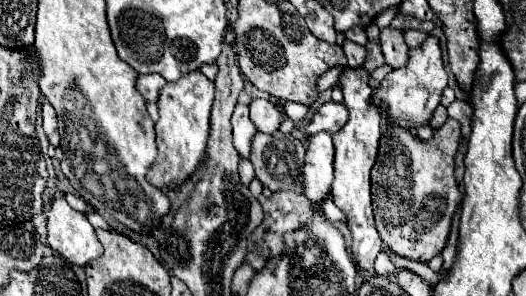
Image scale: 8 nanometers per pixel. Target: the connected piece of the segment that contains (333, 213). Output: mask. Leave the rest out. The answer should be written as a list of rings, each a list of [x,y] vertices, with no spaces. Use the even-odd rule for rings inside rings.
[[[330,197],[324,199],[324,215],[328,215],[328,219],[334,221],[334,223],[346,223],[346,217],[344,217],[342,209],[338,209]]]

